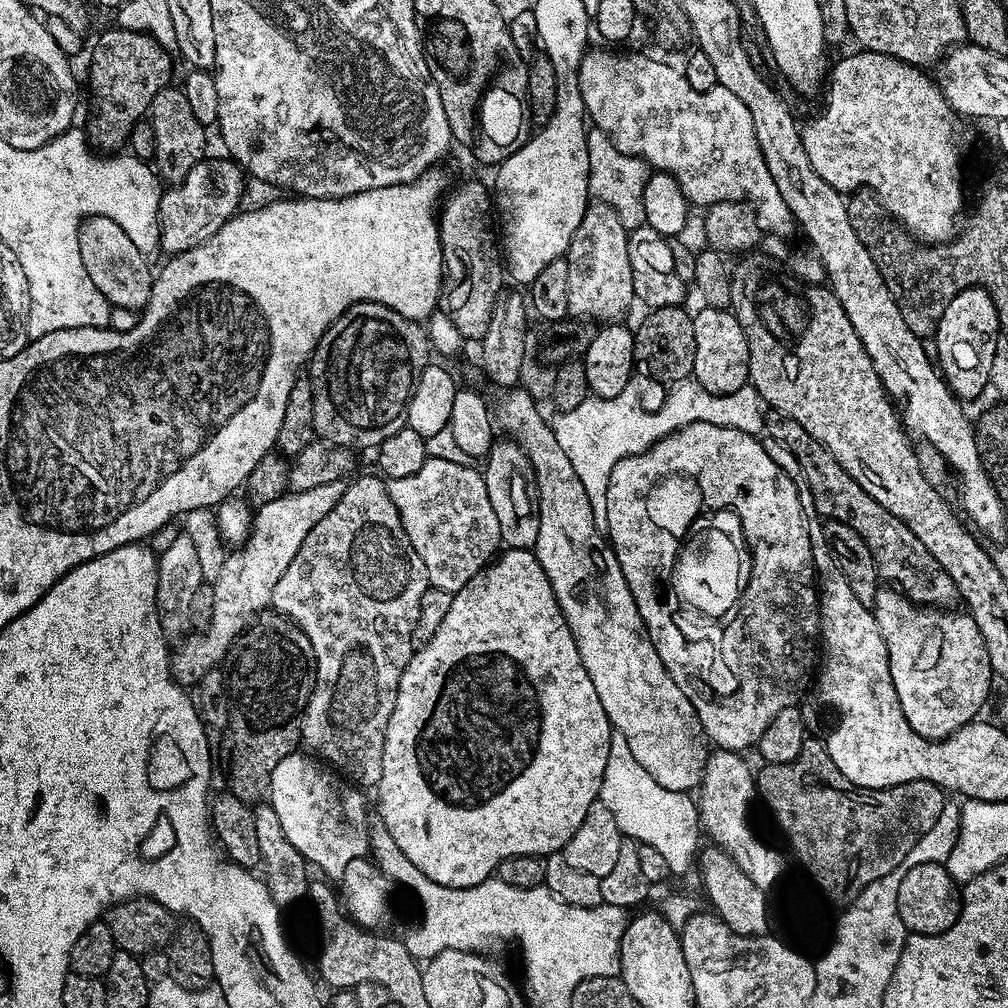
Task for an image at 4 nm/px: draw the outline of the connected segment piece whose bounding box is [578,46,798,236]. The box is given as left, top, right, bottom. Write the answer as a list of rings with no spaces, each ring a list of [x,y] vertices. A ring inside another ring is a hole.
[[[600,46],[604,48],[593,47],[591,50],[585,51],[582,62],[580,63],[580,89],[582,90],[582,102],[587,119],[591,121],[597,128],[601,128],[607,136],[612,140],[612,145],[622,154],[627,156],[637,156],[639,160],[648,163],[649,169],[656,172],[665,172],[673,176],[678,182],[678,186],[682,190],[682,194],[687,198],[689,205],[707,206],[717,204],[718,202],[730,202],[731,200],[742,200],[745,204],[751,204],[756,217],[760,220],[761,229],[765,233],[773,232],[776,236],[788,236],[793,231],[797,231],[798,225],[796,219],[790,214],[790,206],[786,206],[786,202],[782,200],[782,194],[779,193],[778,186],[774,180],[774,174],[770,174],[770,166],[766,166],[766,158],[762,154],[762,150],[758,146],[758,138],[754,134],[754,120],[750,118],[750,110],[746,110],[746,105],[734,94],[730,94],[730,90],[722,87],[714,87],[708,92],[699,92],[694,90],[694,86],[690,86],[690,82],[686,82],[683,71],[679,67],[671,68],[664,60],[655,60],[652,56],[639,56],[638,53],[632,52],[611,52],[611,47]]]

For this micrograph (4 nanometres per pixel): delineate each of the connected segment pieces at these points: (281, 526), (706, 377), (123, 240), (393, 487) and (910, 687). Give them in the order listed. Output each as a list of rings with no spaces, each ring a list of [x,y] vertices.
[[[332,480],[329,484],[314,486],[314,490],[301,493],[289,491],[255,509],[252,529],[248,538],[235,550],[229,551],[221,573],[215,583],[214,614],[210,626],[204,631],[189,634],[171,649],[172,677],[181,686],[196,686],[212,668],[217,667],[232,649],[232,643],[244,633],[245,628],[271,605],[274,586],[278,578],[286,574],[286,566],[294,562],[294,554],[302,550],[302,542],[338,502],[346,487],[344,480]]]
[[[707,306],[701,307],[701,312],[698,311],[693,315],[694,322],[694,366],[692,367],[692,376],[696,383],[701,384],[707,392],[712,392],[715,396],[725,396],[734,390],[745,387],[749,383],[748,379],[748,343],[746,342],[746,334],[742,330],[742,326],[738,322],[738,318],[728,308],[709,308]]]
[[[89,216],[82,221],[78,234],[78,250],[82,254],[82,266],[86,266],[86,274],[90,278],[90,282],[94,282],[94,286],[98,286],[98,290],[108,299],[111,307],[142,310],[147,306],[152,293],[154,268],[148,265],[151,264],[149,257],[144,256],[142,250],[138,250],[138,246],[134,246],[134,242],[130,242],[130,234],[126,234],[126,230],[122,230],[122,226],[118,226],[118,222],[114,222],[114,218]]]
[[[429,458],[418,470],[418,474],[410,474],[410,478],[388,480],[388,493],[402,518],[402,526],[428,571],[428,582],[433,588],[441,588],[450,593],[462,590],[470,578],[484,571],[501,551],[502,541],[498,530],[498,514],[494,514],[494,506],[490,506],[490,494],[486,490],[486,482],[473,465],[446,461],[444,458]]]
[[[880,586],[876,600],[870,606],[882,630],[882,642],[886,642],[886,654],[890,658],[890,678],[898,694],[898,702],[910,726],[927,740],[947,740],[959,728],[973,723],[988,700],[988,691],[994,682],[994,673],[987,653],[986,642],[979,632],[975,620],[967,611],[930,608],[913,604],[899,590],[891,586]]]

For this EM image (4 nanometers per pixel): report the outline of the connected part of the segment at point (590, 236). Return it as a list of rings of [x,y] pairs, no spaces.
[[[599,202],[588,207],[566,253],[570,266],[568,311],[573,317],[593,322],[616,322],[634,304],[628,237],[629,233],[614,209]]]

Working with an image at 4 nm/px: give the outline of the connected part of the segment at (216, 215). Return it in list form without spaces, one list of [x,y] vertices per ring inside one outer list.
[[[205,158],[186,174],[179,184],[169,187],[160,197],[160,246],[165,253],[185,252],[206,242],[241,207],[246,173],[235,160]]]

